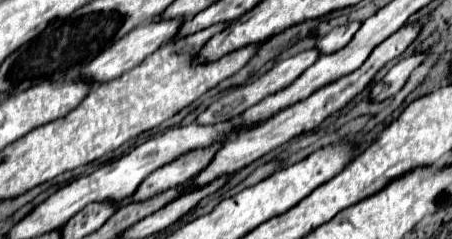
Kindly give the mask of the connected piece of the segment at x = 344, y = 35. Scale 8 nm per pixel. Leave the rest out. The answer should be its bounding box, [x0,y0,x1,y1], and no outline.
[315,22,359,54]

